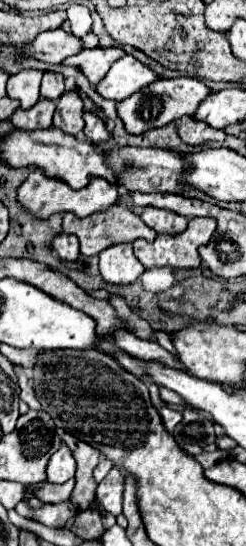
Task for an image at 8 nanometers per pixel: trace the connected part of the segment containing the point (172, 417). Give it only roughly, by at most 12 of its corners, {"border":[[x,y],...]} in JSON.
{"border":[[163,405],[159,413],[165,421],[165,429],[173,433],[175,421],[183,419],[183,413]]}

